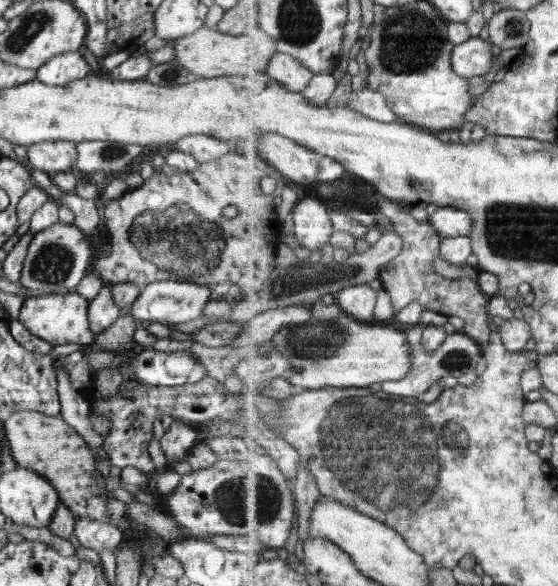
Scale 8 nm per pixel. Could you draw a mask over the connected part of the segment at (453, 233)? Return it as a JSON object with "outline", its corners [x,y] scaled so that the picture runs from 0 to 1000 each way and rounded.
{"outline":[[[787,353],[771,375],[796,406],[844,401],[853,387],[846,362],[821,353]]]}

